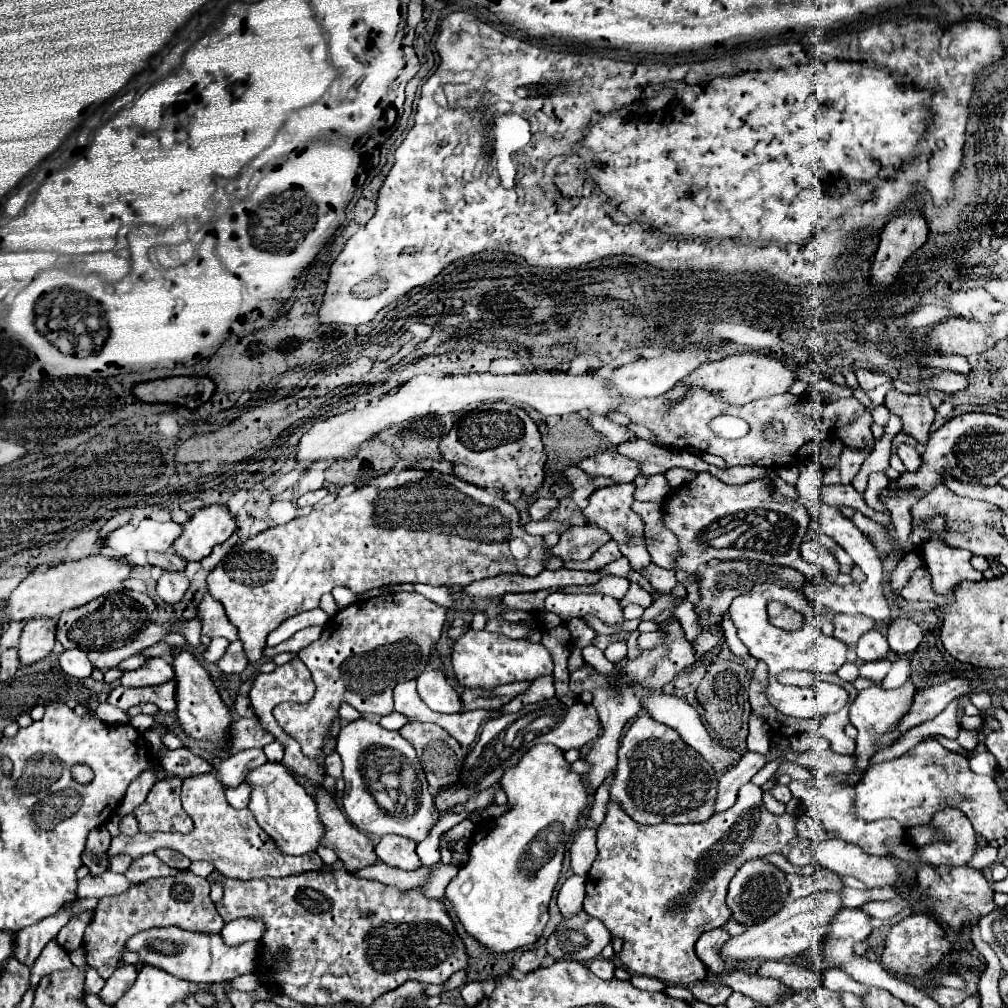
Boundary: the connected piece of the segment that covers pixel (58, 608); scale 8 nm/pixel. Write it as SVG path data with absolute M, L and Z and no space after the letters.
M89 555L85 559L79 561L65 561L57 567L47 569L45 573L29 573L17 587L15 591L9 595L7 603L5 603L5 621L29 621L29 619L37 619L37 617L49 617L55 619L59 617L63 611L75 609L75 607L83 607L85 603L107 595L107 593L115 593L121 589L121 581L131 573L131 567L125 563L119 563L115 559L103 557L103 555Z

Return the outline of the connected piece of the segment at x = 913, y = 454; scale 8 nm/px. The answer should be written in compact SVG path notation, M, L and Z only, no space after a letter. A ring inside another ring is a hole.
M899 445L899 457L901 457L903 465L905 465L905 471L909 471L909 473L915 473L921 467L921 455L917 453L915 447Z

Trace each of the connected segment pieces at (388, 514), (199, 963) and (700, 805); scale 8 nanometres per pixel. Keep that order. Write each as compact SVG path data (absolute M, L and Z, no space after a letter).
M403 469L403 471L389 471L381 477L377 477L375 481L371 481L369 485L353 491L351 495L337 495L331 503L313 509L309 515L297 517L285 525L277 525L271 527L247 541L243 541L243 545L231 553L227 553L219 565L209 573L207 577L207 585L209 585L209 593L213 597L219 597L219 601L223 603L225 611L229 613L229 621L237 627L239 631L239 639L243 643L245 655L249 663L257 663L263 657L263 649L267 647L267 635L277 629L287 617L293 617L297 613L303 611L311 611L319 605L319 599L323 593L331 593L333 587L343 585L343 587L351 587L351 591L355 595L361 595L369 589L375 587L383 587L383 585L393 585L393 583L429 583L429 585L447 585L447 587L455 587L455 585L469 585L473 581L479 579L487 579L487 577L495 577L501 573L521 573L521 575L537 575L543 569L543 557L527 557L527 559L517 559L511 555L511 541L517 539L517 535L523 535L523 525L519 519L519 511L507 503L503 497L497 495L497 491L487 491L475 485L469 485L465 481L459 481L457 477L451 477L447 473L439 473L439 471L423 471L423 469Z
M163 927L141 931L131 937L127 949L123 951L123 963L137 965L141 961L145 965L155 965L189 983L221 983L237 975L255 973L259 969L259 951L259 941L247 941L237 947L229 947L225 945L221 933L197 933L179 927Z
M649 715L637 717L621 739L619 765L609 797L637 823L703 823L713 815L717 777L705 759L695 753L675 729L655 723Z

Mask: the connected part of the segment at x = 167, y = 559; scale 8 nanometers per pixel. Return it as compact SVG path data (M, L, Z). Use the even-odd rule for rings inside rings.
M169 549L167 553L148 552L147 561L153 567L159 567L163 571L175 571L175 573L181 573L187 567L187 563L179 555L175 555L173 549Z

